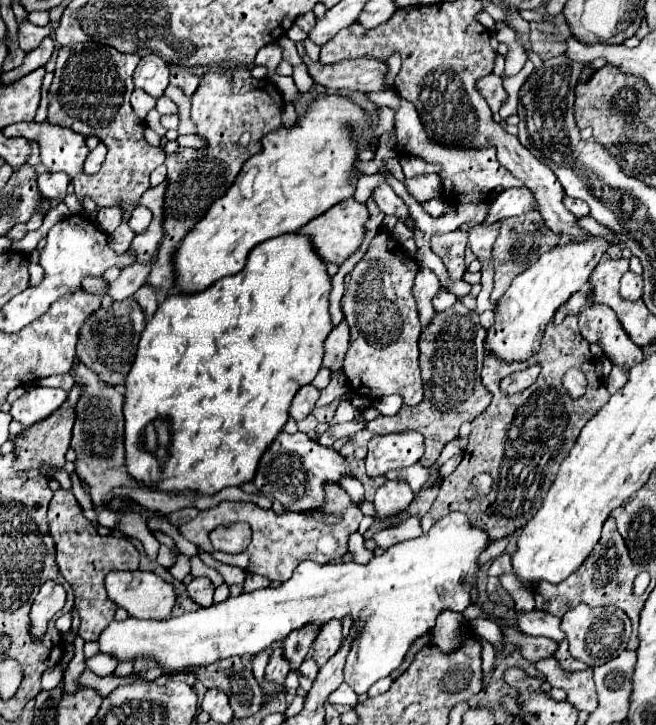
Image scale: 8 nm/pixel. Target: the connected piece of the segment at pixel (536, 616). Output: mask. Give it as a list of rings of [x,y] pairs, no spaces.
[[[532,610],[532,612],[518,614],[518,622],[520,622],[520,628],[524,634],[546,636],[556,642],[562,642],[566,638],[566,634],[560,630],[560,618],[556,618],[548,612]]]

